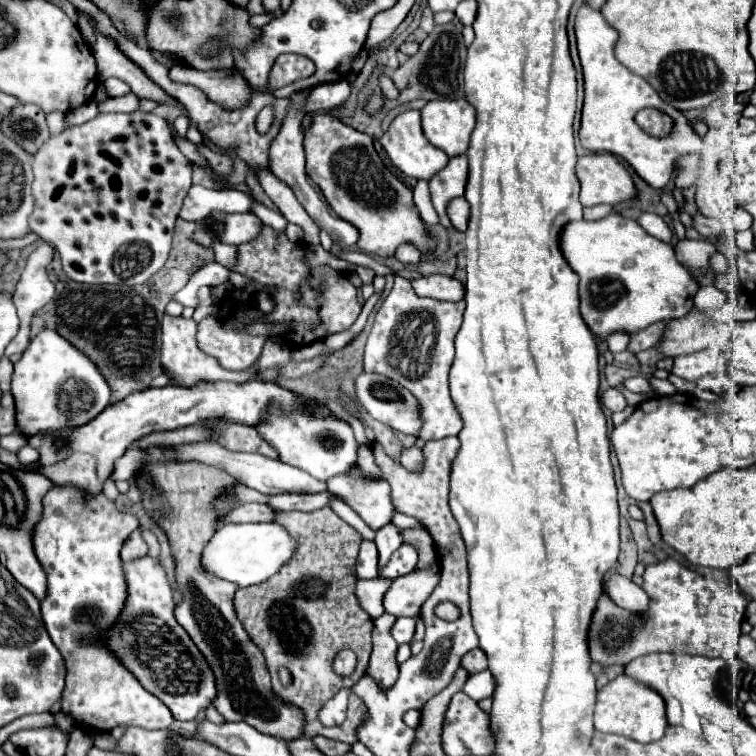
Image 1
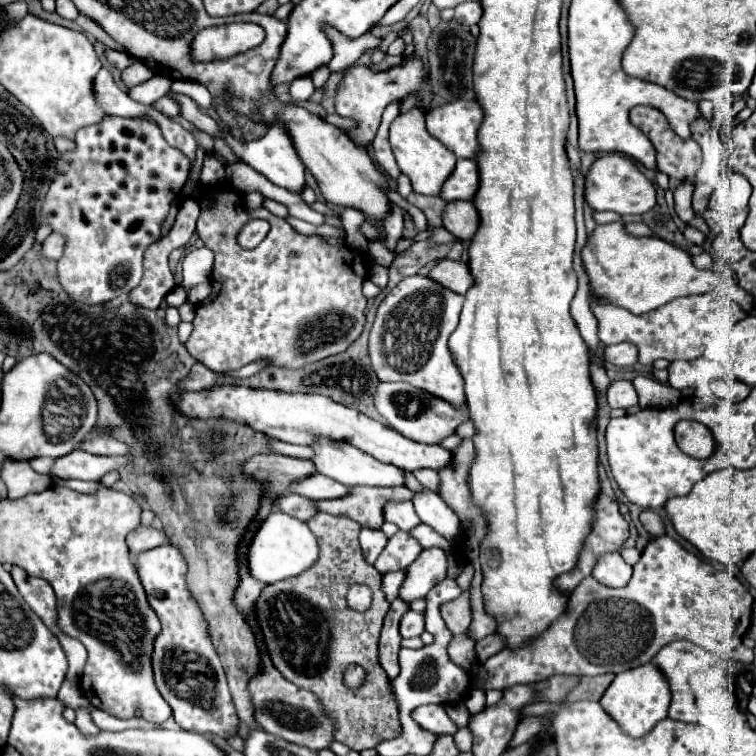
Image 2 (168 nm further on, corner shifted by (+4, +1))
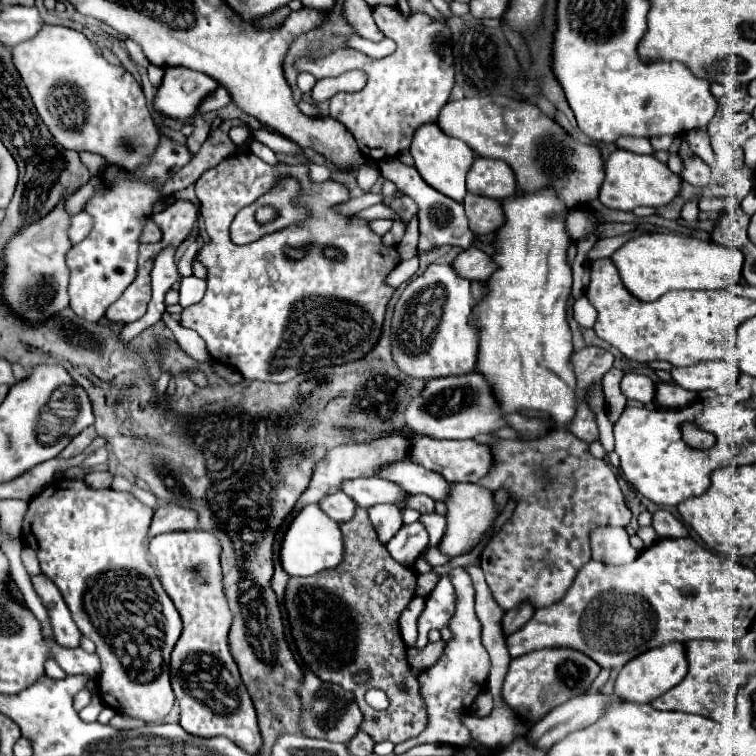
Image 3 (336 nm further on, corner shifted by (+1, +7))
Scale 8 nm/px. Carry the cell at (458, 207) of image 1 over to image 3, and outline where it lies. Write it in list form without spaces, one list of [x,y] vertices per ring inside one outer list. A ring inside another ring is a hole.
[[[474,193],[466,195],[464,209],[466,209],[466,217],[470,221],[470,229],[478,235],[494,233],[496,229],[500,229],[500,225],[506,219],[502,213],[502,201],[474,195]]]

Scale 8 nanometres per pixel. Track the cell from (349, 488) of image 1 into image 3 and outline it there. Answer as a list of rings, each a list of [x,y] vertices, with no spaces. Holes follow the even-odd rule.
[[[432,513],[432,515],[422,515],[420,519],[428,531],[428,535],[432,537],[432,547],[438,547],[438,541],[442,541],[442,533],[446,531],[446,519],[438,513]]]

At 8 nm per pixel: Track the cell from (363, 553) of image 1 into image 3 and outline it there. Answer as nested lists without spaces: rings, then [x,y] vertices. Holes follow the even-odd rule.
[[[374,505],[368,509],[368,513],[382,543],[388,543],[396,535],[396,531],[404,525],[402,511],[396,505]]]

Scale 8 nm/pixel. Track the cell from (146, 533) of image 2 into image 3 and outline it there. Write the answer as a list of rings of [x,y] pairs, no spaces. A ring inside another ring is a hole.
[[[162,505],[156,509],[152,525],[150,525],[150,537],[170,531],[192,531],[198,527],[198,513],[194,509],[186,509],[180,505]]]

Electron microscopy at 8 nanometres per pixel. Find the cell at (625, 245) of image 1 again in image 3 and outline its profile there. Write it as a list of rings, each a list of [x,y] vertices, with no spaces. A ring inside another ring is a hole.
[[[648,233],[626,241],[614,255],[624,287],[642,301],[656,301],[672,289],[728,289],[742,279],[742,251],[714,241],[674,233]]]

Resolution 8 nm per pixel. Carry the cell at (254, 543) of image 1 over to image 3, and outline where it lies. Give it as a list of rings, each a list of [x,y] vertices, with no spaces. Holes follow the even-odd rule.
[[[308,505],[304,507],[296,519],[290,523],[284,541],[282,541],[282,549],[280,549],[280,561],[284,565],[284,571],[288,575],[300,575],[300,577],[308,577],[314,573],[320,573],[324,569],[334,569],[336,565],[342,563],[344,557],[344,539],[342,539],[342,531],[340,525],[330,519],[320,505]]]

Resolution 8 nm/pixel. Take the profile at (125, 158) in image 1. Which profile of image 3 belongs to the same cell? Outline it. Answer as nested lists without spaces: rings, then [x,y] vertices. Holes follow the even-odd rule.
[[[166,135],[160,137],[160,145],[152,157],[152,163],[138,169],[134,175],[140,179],[128,181],[118,179],[114,183],[104,181],[104,191],[98,191],[86,211],[94,217],[94,229],[90,235],[74,245],[68,253],[70,267],[70,309],[82,317],[84,321],[100,321],[106,309],[126,291],[126,287],[136,277],[136,259],[138,259],[138,237],[142,233],[144,223],[152,215],[152,205],[160,197],[158,185],[172,177],[178,169],[182,169],[190,161],[190,151],[186,145],[170,139]]]

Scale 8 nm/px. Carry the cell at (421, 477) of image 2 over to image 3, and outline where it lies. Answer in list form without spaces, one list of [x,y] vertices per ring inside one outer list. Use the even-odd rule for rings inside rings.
[[[452,483],[446,507],[448,507],[448,517],[446,517],[448,529],[440,543],[440,551],[450,557],[472,551],[480,543],[482,535],[490,529],[490,525],[500,515],[498,505],[494,503],[494,493],[490,493],[488,489],[482,489],[480,485],[474,485],[474,483]]]

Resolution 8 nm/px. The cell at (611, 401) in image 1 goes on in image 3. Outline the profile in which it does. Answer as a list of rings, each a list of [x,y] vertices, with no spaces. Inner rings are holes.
[[[626,373],[620,387],[622,387],[622,393],[626,395],[626,399],[636,399],[636,401],[642,401],[642,403],[654,401],[656,383],[652,379],[648,379],[646,375]]]

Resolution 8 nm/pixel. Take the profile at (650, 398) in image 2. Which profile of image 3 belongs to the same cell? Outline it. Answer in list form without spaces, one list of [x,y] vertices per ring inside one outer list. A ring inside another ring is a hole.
[[[658,383],[656,391],[656,405],[658,407],[668,407],[668,409],[682,409],[688,403],[692,403],[698,397],[698,393],[682,389],[680,385],[674,383]]]

